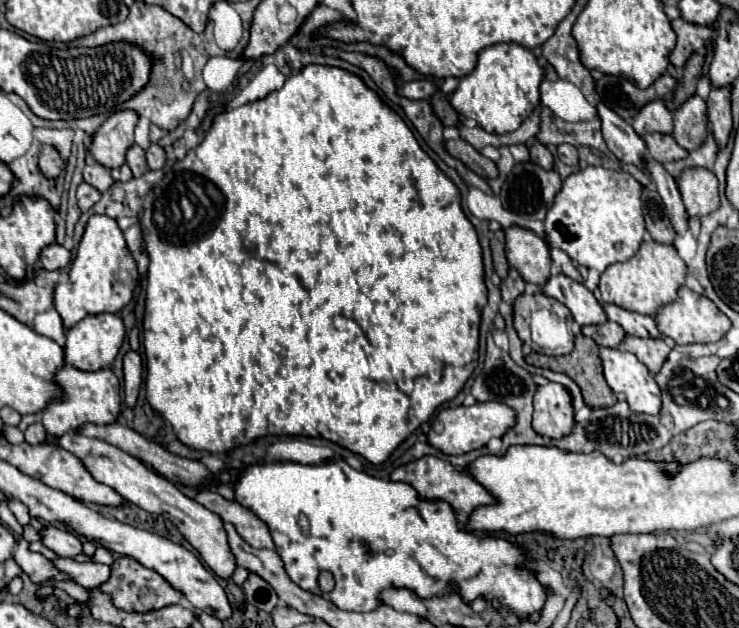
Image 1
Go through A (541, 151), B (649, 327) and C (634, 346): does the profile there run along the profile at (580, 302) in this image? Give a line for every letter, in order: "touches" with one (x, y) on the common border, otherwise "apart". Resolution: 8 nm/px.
A: apart
B: touches (603, 310)
C: apart

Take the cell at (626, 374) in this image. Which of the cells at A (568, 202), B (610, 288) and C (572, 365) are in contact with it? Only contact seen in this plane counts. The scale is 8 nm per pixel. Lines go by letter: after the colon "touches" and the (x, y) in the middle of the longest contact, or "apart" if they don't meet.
A: apart
B: apart
C: touches (604, 374)

